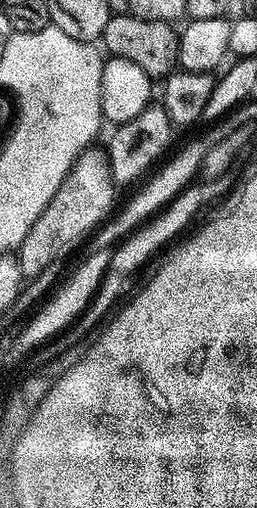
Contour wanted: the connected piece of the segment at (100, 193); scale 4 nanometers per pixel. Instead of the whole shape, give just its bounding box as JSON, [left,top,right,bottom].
[18,147,117,277]

